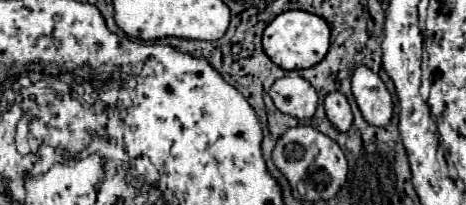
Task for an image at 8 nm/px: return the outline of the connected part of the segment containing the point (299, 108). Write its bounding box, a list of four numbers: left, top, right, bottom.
[269,75,317,119]

